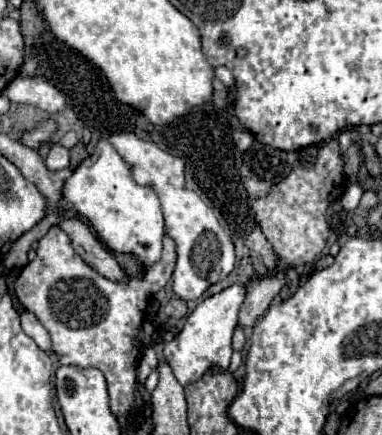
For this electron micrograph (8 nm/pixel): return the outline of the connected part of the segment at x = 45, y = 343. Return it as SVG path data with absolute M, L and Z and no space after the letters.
M22 312L20 314L20 322L22 322L22 330L44 350L44 352L50 352L52 350L52 342L50 342L50 336L46 332L46 328L38 322L38 318L30 312Z

